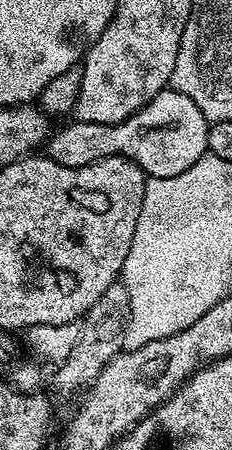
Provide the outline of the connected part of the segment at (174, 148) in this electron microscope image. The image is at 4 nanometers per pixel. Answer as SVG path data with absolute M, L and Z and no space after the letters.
M165 90L159 92L154 98L150 98L148 104L144 104L130 118L126 118L117 124L95 124L85 120L71 122L65 128L60 128L51 133L46 141L46 154L54 162L71 168L81 168L87 164L93 164L99 160L105 160L111 156L124 156L132 160L143 170L145 177L174 178L174 174L182 174L182 170L190 170L198 158L202 158L208 152L208 125L210 121L204 117L202 110L186 98L186 94Z

